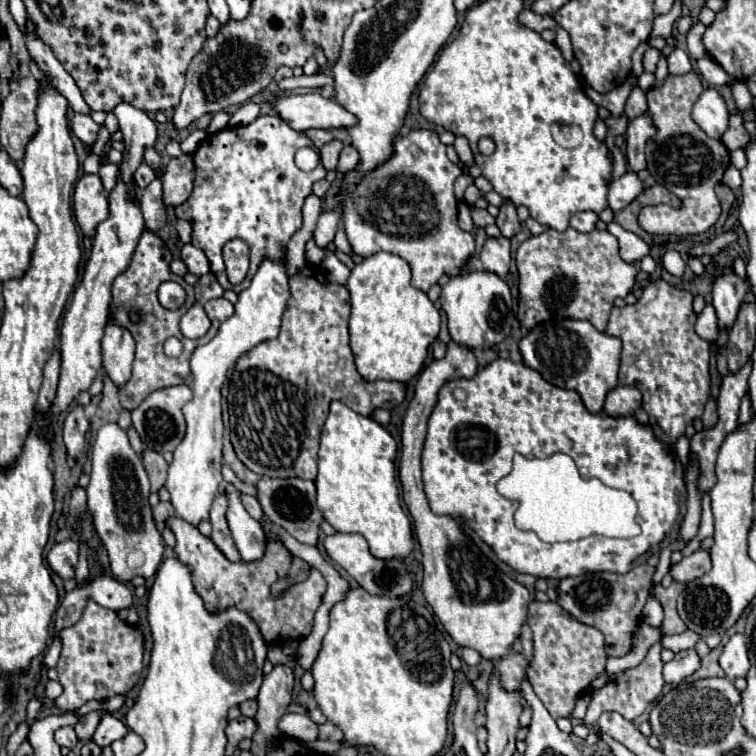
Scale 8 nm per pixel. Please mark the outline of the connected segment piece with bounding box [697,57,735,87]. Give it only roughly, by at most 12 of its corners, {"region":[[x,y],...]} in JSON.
{"region":[[711,57],[699,59],[703,79],[713,87],[735,83]]}

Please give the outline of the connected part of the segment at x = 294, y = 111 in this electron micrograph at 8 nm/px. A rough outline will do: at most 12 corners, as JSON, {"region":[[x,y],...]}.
{"region":[[321,93],[281,97],[295,131],[351,129],[357,117]]}

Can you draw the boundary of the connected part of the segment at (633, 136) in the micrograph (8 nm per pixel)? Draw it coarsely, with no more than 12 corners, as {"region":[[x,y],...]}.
{"region":[[649,113],[629,121],[627,163],[645,169],[645,143],[657,127]]}

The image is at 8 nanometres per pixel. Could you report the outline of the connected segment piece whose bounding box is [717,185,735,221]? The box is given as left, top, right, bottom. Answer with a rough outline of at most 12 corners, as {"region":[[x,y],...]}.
{"region":[[717,185],[723,215],[721,221],[727,217],[735,195],[727,185]]}

